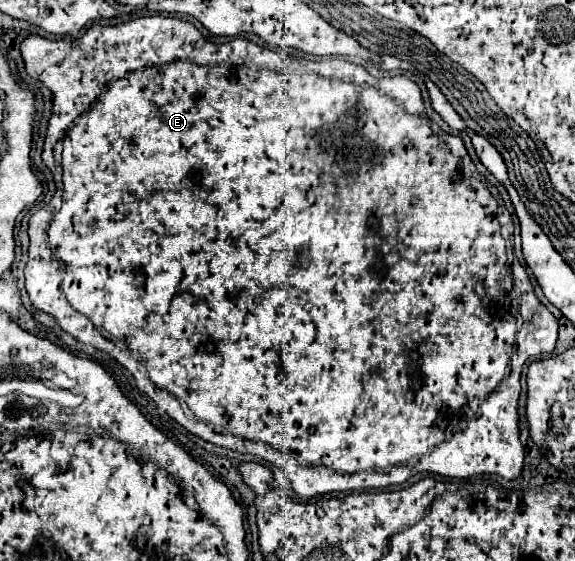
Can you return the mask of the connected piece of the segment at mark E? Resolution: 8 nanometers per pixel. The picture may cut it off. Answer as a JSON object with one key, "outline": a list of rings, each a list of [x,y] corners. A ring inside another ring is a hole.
{"outline":[[[147,16],[147,18],[137,18],[137,20],[131,20],[131,22],[125,22],[125,24],[117,24],[117,26],[99,26],[99,24],[93,24],[93,26],[91,26],[91,28],[89,28],[89,30],[87,30],[87,32],[85,32],[85,34],[83,34],[83,36],[81,36],[81,38],[75,38],[75,40],[57,40],[57,42],[53,42],[53,40],[47,40],[47,38],[43,38],[43,36],[29,36],[29,38],[27,38],[27,40],[23,40],[23,44],[21,44],[21,54],[23,54],[23,60],[25,60],[25,66],[27,66],[27,74],[29,74],[29,76],[33,76],[33,78],[37,78],[37,80],[41,80],[41,82],[43,82],[43,84],[45,84],[45,86],[47,86],[47,88],[49,88],[49,90],[51,90],[51,92],[53,92],[53,116],[51,116],[51,120],[49,120],[49,128],[47,128],[47,136],[45,136],[45,148],[43,148],[43,160],[45,160],[45,164],[47,164],[47,166],[49,166],[49,170],[51,170],[51,172],[53,172],[53,176],[55,176],[55,184],[57,184],[57,192],[55,192],[55,196],[53,196],[53,200],[51,200],[51,202],[49,202],[49,204],[47,204],[47,206],[45,206],[45,208],[41,208],[41,210],[39,210],[39,212],[35,212],[35,214],[33,214],[33,216],[31,216],[31,220],[29,220],[29,236],[31,236],[31,246],[29,246],[29,262],[27,262],[27,266],[25,266],[25,288],[27,288],[27,292],[29,292],[29,298],[31,298],[31,302],[33,302],[33,306],[35,306],[35,308],[37,308],[37,310],[43,310],[43,312],[47,312],[47,314],[51,314],[51,316],[53,316],[53,318],[55,318],[55,320],[57,320],[57,322],[59,322],[59,326],[61,326],[61,328],[63,328],[63,330],[65,330],[65,332],[69,332],[69,334],[71,334],[71,336],[73,336],[73,338],[77,338],[77,340],[79,340],[79,342],[83,342],[83,344],[91,344],[91,346],[95,346],[95,348],[99,348],[99,350],[105,350],[105,352],[107,352],[107,354],[109,354],[109,356],[113,356],[113,358],[115,358],[115,360],[117,360],[117,362],[119,362],[119,364],[123,364],[123,366],[125,366],[125,368],[127,368],[127,370],[129,370],[129,372],[131,372],[131,374],[133,374],[133,376],[135,376],[135,380],[137,380],[137,388],[139,388],[139,390],[141,390],[141,392],[145,392],[145,394],[147,394],[147,396],[149,396],[149,398],[151,398],[151,400],[153,400],[153,402],[155,402],[155,404],[157,404],[157,406],[159,406],[159,408],[163,408],[163,410],[165,410],[165,412],[167,412],[167,414],[169,414],[169,416],[171,416],[171,418],[173,418],[173,420],[177,420],[177,422],[179,422],[179,424],[181,424],[181,426],[183,426],[183,428],[187,428],[187,430],[189,430],[189,432],[191,432],[191,434],[195,434],[195,436],[199,436],[199,438],[203,438],[203,440],[205,440],[205,442],[211,442],[211,444],[215,444],[215,446],[223,446],[223,448],[231,448],[231,450],[237,450],[237,452],[247,452],[247,454],[257,454],[257,456],[261,456],[261,444],[263,444],[263,442],[265,442],[265,444],[267,444],[267,445],[268,445],[268,446],[271,446],[271,447],[270,447],[270,448],[275,448],[275,450],[279,450],[279,452],[285,452],[285,454],[293,454],[293,456],[291,456],[291,466],[289,466],[289,474],[287,474],[287,472],[288,472],[288,466],[287,466],[287,468],[283,468],[283,469],[284,469],[284,470],[285,470],[285,471],[286,471],[286,476],[287,476],[287,478],[288,478],[288,479],[289,479],[289,481],[290,481],[290,482],[291,482],[291,485],[292,485],[292,488],[293,488],[293,490],[295,490],[295,492],[297,492],[297,496],[301,496],[301,500],[309,500],[309,498],[313,498],[313,496],[319,496],[319,494],[329,494],[329,492],[349,492],[349,490],[351,490],[351,492],[355,492],[355,490],[367,490],[367,488],[387,488],[387,486],[397,486],[397,484],[403,484],[403,482],[405,482],[405,480],[407,480],[407,478],[409,478],[409,476],[413,476],[413,474],[417,474],[417,472],[429,472],[429,470],[431,470],[431,472],[435,472],[435,474],[441,474],[441,476],[451,476],[451,478],[469,478],[469,476],[471,476],[471,474],[499,474],[499,476],[503,476],[503,478],[507,478],[507,480],[515,480],[515,478],[517,478],[517,476],[519,476],[519,474],[521,474],[521,472],[523,472],[523,462],[525,462],[525,452],[523,452],[523,446],[521,446],[521,440],[519,440],[519,414],[517,414],[517,406],[519,406],[519,394],[521,394],[521,382],[520,382],[520,378],[521,378],[521,370],[523,370],[523,364],[525,364],[525,362],[527,362],[527,360],[529,360],[529,358],[531,358],[531,356],[539,356],[539,354],[551,354],[551,352],[553,352],[553,348],[555,348],[555,340],[557,340],[557,326],[559,326],[559,324],[557,324],[557,318],[555,318],[555,316],[553,316],[553,314],[551,314],[551,312],[549,312],[549,310],[547,310],[547,307],[546,307],[546,306],[545,306],[545,305],[543,305],[543,304],[542,304],[542,303],[541,303],[541,302],[540,302],[540,300],[539,300],[539,299],[538,299],[538,298],[537,298],[537,296],[536,296],[536,295],[535,295],[535,292],[534,292],[534,288],[533,288],[533,286],[532,286],[532,284],[531,284],[531,282],[530,282],[530,279],[529,279],[529,276],[528,276],[528,275],[527,275],[527,273],[526,273],[526,271],[525,271],[525,269],[524,269],[524,267],[523,267],[523,266],[522,266],[522,265],[521,265],[521,264],[520,264],[520,262],[519,262],[519,264],[514,264],[514,261],[515,261],[515,259],[517,259],[517,258],[516,258],[516,256],[515,256],[515,254],[514,254],[514,248],[513,248],[513,245],[512,245],[512,243],[511,243],[511,242],[510,242],[510,241],[507,241],[507,240],[505,240],[505,239],[504,239],[504,238],[503,238],[503,237],[502,237],[502,236],[501,236],[501,234],[499,234],[499,220],[497,220],[497,200],[495,200],[495,198],[493,198],[493,196],[491,196],[491,192],[489,192],[489,190],[487,190],[487,188],[485,188],[485,184],[483,184],[483,182],[481,182],[481,180],[477,180],[477,178],[475,178],[475,176],[473,176],[473,174],[471,174],[471,172],[469,172],[469,170],[467,170],[467,168],[465,168],[465,166],[463,166],[463,164],[461,164],[461,160],[455,160],[455,156],[451,156],[451,152],[449,152],[449,148],[447,148],[447,144],[445,144],[445,142],[443,142],[443,138],[441,138],[441,136],[437,136],[437,134],[435,134],[435,132],[433,132],[433,130],[431,130],[431,126],[429,126],[429,122],[427,122],[427,120],[425,120],[425,118],[419,118],[419,116],[427,116],[427,114],[425,114],[425,110],[423,110],[423,98],[421,98],[421,90],[419,90],[419,86],[417,86],[417,84],[415,84],[415,82],[413,82],[413,80],[409,80],[409,78],[405,78],[405,76],[393,76],[393,78],[375,78],[375,76],[371,76],[371,74],[369,74],[369,72],[367,72],[367,70],[365,70],[365,68],[363,68],[363,66],[357,66],[357,64],[354,64],[354,63],[351,63],[351,62],[345,62],[345,60],[337,60],[337,58],[333,58],[333,60],[321,60],[321,62],[315,62],[315,60],[307,60],[307,58],[297,58],[297,56],[289,56],[289,54],[287,54],[287,60],[285,60],[285,64],[283,64],[283,58],[281,58],[281,54],[277,54],[277,52],[273,52],[273,50],[269,50],[269,48],[263,48],[263,46],[257,46],[257,44],[253,44],[253,42],[249,42],[249,40],[247,40],[247,38],[235,38],[235,40],[231,40],[231,42],[227,42],[227,44],[213,44],[213,42],[207,42],[207,40],[205,40],[205,38],[203,38],[203,36],[201,36],[201,32],[199,32],[199,30],[197,30],[197,28],[195,28],[195,26],[193,26],[193,24],[191,24],[191,22],[185,22],[185,20],[179,20],[179,18],[165,18],[165,16]],[[61,138],[63,138],[63,162],[61,162],[61,164],[63,164],[63,182],[61,182],[61,164],[59,164],[59,162],[55,162],[55,158],[53,158],[53,146],[55,146],[55,144],[57,144],[57,140],[61,140]],[[423,320],[425,320],[425,324],[427,324],[427,326],[429,326],[429,338],[427,338],[427,340],[425,340],[425,338],[423,338],[423,340],[421,340],[421,334],[423,334]],[[415,338],[419,338],[419,340],[417,340],[417,344],[413,344],[413,348],[415,348],[415,346],[417,346],[417,352],[413,352],[413,354],[417,354],[417,358],[413,358],[413,354],[411,354],[411,348],[409,348],[409,346],[411,346],[411,344],[405,344],[405,340],[409,340],[409,342],[411,342],[411,340],[415,340]],[[411,366],[417,366],[417,368],[419,368],[419,370],[417,370],[417,372],[419,372],[419,374],[421,374],[421,386],[417,386],[417,388],[415,388],[415,390],[409,390],[409,382],[407,382],[407,378],[409,378],[409,374],[407,374],[407,372],[409,372],[409,370],[407,370],[407,368],[411,368]],[[431,448],[435,448],[435,450],[433,450],[433,452],[431,452],[431,454],[427,454],[427,456],[423,456],[423,460],[411,460],[411,458],[415,458],[415,456],[421,456],[421,454],[425,454],[425,452],[429,452],[429,450],[431,450]],[[294,456],[297,456],[297,458],[299,458],[299,460],[301,460],[301,462],[305,462],[305,464],[323,464],[323,466],[302,466],[302,465],[300,465],[300,464],[299,464],[299,463],[298,463],[298,462],[297,462],[297,460],[295,460],[295,457],[294,457]],[[379,468],[387,468],[387,472],[361,472],[361,470],[379,470]]]}

